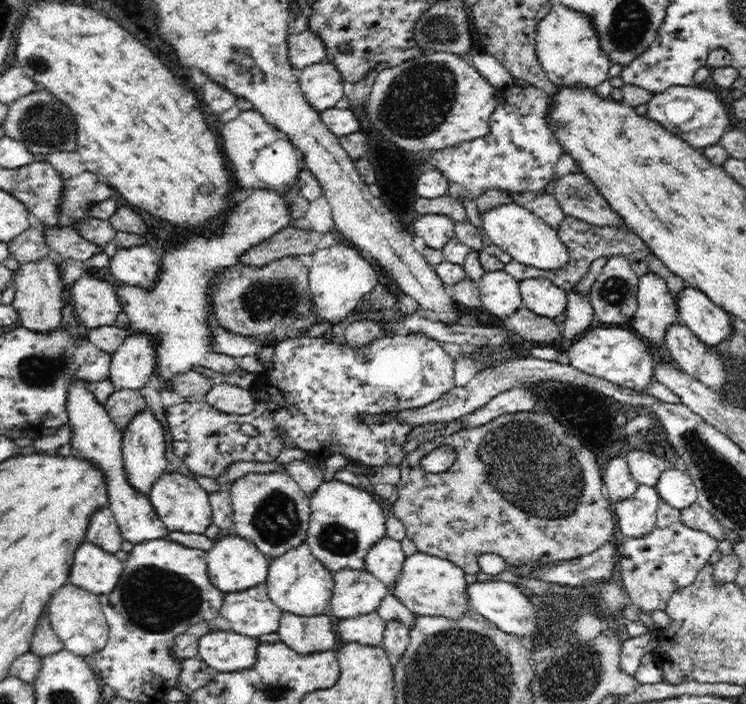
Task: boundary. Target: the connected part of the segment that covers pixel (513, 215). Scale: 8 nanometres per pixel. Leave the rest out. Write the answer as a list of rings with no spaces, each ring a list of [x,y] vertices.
[[[512,202],[500,204],[479,213],[484,232],[491,242],[507,252],[512,260],[542,270],[554,270],[568,264],[567,246],[559,239],[557,229],[554,229],[539,216],[526,208]]]

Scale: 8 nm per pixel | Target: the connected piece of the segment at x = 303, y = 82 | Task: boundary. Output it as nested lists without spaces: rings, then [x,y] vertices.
[[[331,63],[312,64],[297,70],[297,76],[303,95],[317,111],[334,108],[344,98],[343,77]]]

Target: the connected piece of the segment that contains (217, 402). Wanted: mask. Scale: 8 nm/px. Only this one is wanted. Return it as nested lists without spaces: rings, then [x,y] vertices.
[[[230,383],[214,385],[205,394],[205,401],[221,412],[237,416],[252,413],[256,405],[256,399],[252,397],[249,389]]]

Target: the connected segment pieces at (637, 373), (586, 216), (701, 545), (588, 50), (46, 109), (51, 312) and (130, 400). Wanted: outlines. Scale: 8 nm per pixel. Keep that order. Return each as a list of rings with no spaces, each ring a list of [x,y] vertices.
[[[595,324],[570,343],[566,353],[570,366],[620,387],[644,391],[653,378],[654,352],[632,328]]]
[[[581,173],[554,176],[554,194],[566,215],[593,225],[621,225],[621,216],[612,210],[595,184]]]
[[[663,500],[659,502],[655,527],[641,537],[628,537],[624,544],[618,545],[616,559],[620,564],[620,582],[630,597],[631,606],[647,614],[665,610],[671,594],[692,584],[713,552],[718,551],[718,541],[713,536],[684,525],[680,511]]]
[[[556,3],[538,23],[535,41],[536,55],[541,63],[541,68],[544,70],[544,74],[548,75],[548,80],[556,86],[584,85],[584,87],[594,89],[598,84],[602,84],[604,80],[608,79],[608,71],[613,63],[609,60],[607,54],[602,51],[594,23],[588,19],[588,15]]]
[[[48,89],[31,92],[8,104],[2,128],[6,136],[24,143],[37,158],[53,152],[76,151],[76,119],[66,103],[54,97]]]
[[[46,258],[22,263],[15,272],[16,293],[12,306],[20,315],[19,325],[34,332],[52,332],[62,324],[63,281],[59,264],[50,263]]]
[[[118,389],[108,395],[108,400],[105,400],[105,409],[116,427],[122,431],[138,412],[148,409],[148,404],[140,390]]]

